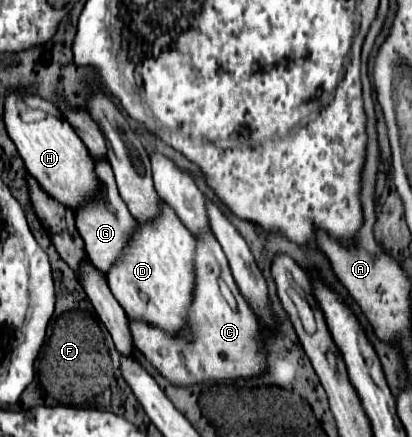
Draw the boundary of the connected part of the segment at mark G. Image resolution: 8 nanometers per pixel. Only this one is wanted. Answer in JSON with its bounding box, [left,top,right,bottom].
[75,161,135,273]

